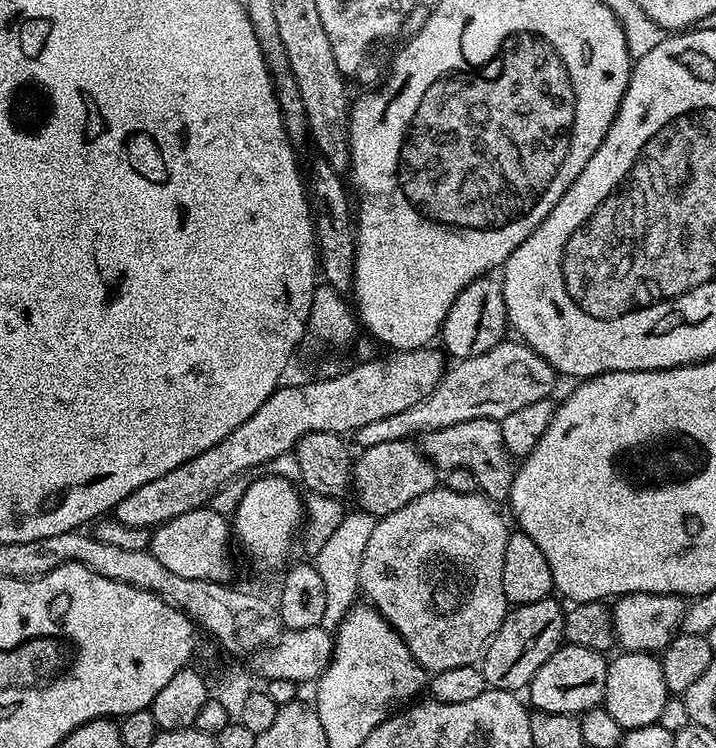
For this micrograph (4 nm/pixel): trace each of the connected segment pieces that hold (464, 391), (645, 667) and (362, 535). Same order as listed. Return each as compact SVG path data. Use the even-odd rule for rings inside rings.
M501 339L499 344L483 353L455 361L454 366L445 371L435 390L422 402L399 414L357 428L354 439L358 448L363 450L383 442L409 439L416 433L433 432L473 418L501 420L506 418L506 414L514 414L514 410L522 410L522 406L549 399L558 381L556 369L527 344L512 340Z
M620 650L609 659L606 670L606 694L602 706L608 711L610 718L614 718L614 722L620 724L621 729L657 723L669 698L666 678L662 678L662 666L653 653Z
M353 510L353 512L345 513L338 529L330 534L325 546L322 546L322 550L314 557L314 565L322 577L326 597L325 613L322 614L320 627L328 632L333 633L336 630L337 626L344 620L345 614L356 602L360 592L361 562L376 521L377 519L368 512Z

